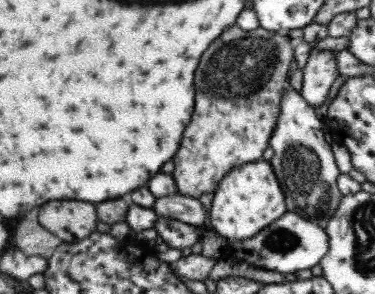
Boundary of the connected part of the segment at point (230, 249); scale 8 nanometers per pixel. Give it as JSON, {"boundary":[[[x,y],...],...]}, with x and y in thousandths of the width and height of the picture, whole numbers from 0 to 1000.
{"boundary":[[[760,721],[744,741],[717,759],[685,803],[621,823],[600,816],[589,878],[608,888],[656,888],[659,898],[699,912],[709,922],[733,922],[749,935],[784,939],[800,918],[827,918],[851,898],[851,884],[872,857],[872,793],[824,748],[803,745],[792,728]]]}

